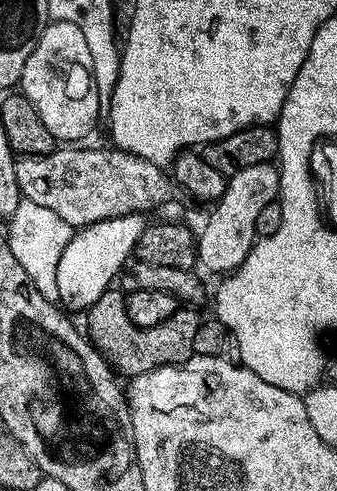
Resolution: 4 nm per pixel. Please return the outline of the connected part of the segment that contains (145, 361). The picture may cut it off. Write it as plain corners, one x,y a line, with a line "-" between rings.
99,303
85,314
86,325
90,328
88,337
94,348
110,362
111,366
121,376
123,373
123,378
144,375
165,365
183,365
189,357
195,356
194,340
200,324
199,318
175,315
156,327
136,327
136,323
128,319
125,304
106,304

